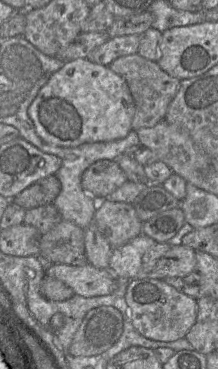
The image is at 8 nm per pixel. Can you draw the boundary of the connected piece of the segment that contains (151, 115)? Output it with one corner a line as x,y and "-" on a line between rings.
138,53
119,57
108,67
126,80
134,99
135,114
132,130
154,127
165,119
168,106
175,97
181,80
166,73
156,61
144,58

